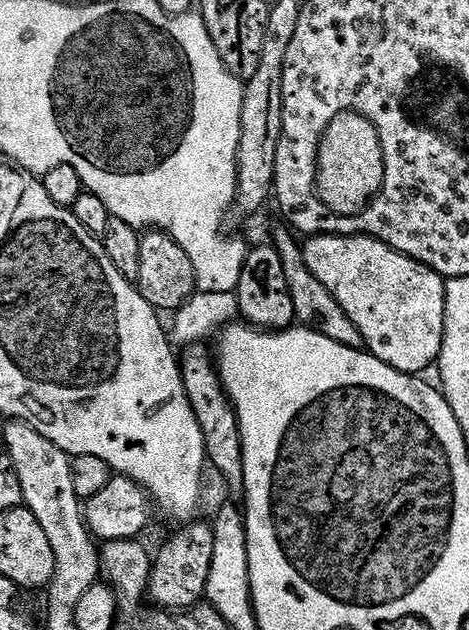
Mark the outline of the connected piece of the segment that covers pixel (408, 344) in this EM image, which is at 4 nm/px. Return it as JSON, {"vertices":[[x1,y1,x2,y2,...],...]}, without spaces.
{"vertices":[[320,233,308,239,309,243,303,246,303,261,305,269,313,277,320,280,321,285,331,291,337,302,343,308,343,312,359,328,359,332,365,338,366,347,373,357,385,362,391,368,395,368,404,374,420,375,417,366,428,371,441,356,441,337,445,331,445,284,446,279,406,254,400,254,395,248,391,248,380,238,374,238,367,234,327,234]]}

